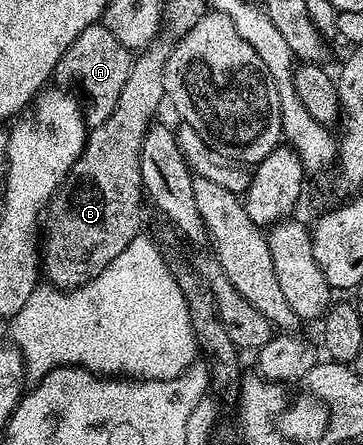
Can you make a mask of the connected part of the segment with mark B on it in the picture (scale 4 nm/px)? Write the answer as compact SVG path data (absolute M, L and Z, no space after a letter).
M165 39L154 40L148 48L133 56L127 86L123 86L123 94L119 94L119 106L115 106L115 111L111 118L107 118L107 122L103 122L86 135L84 150L47 205L43 216L43 247L39 252L39 264L43 269L44 279L46 276L49 279L46 281L54 288L80 288L88 280L94 280L104 268L115 262L115 258L119 258L119 254L123 254L123 250L127 250L127 246L142 231L143 189L139 154L143 150L143 138L147 138L147 130L158 119L157 111L165 100L163 74L174 45L172 39Z

